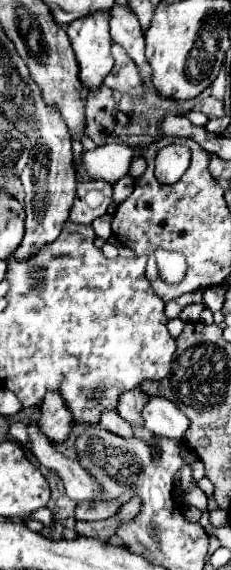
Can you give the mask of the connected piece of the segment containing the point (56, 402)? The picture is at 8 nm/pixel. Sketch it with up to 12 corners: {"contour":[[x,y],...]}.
{"contour":[[59,394],[41,404],[39,428],[53,442],[71,432],[71,412]]}

